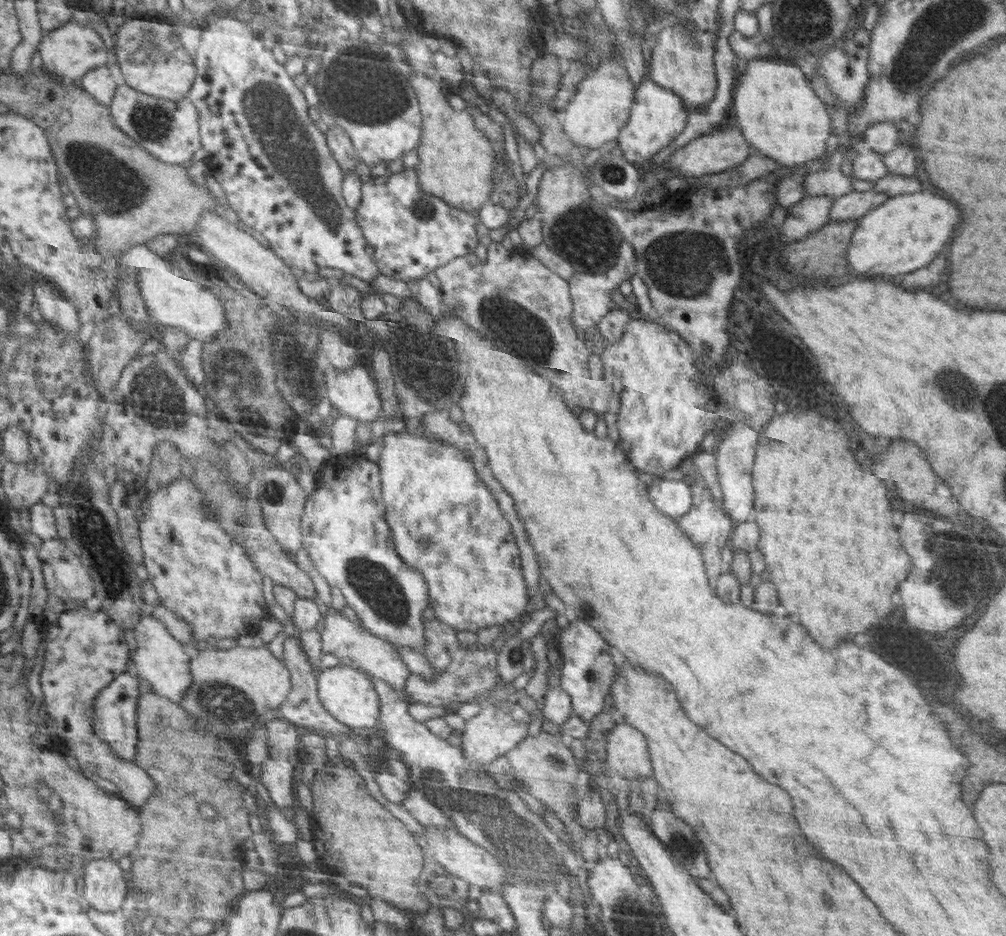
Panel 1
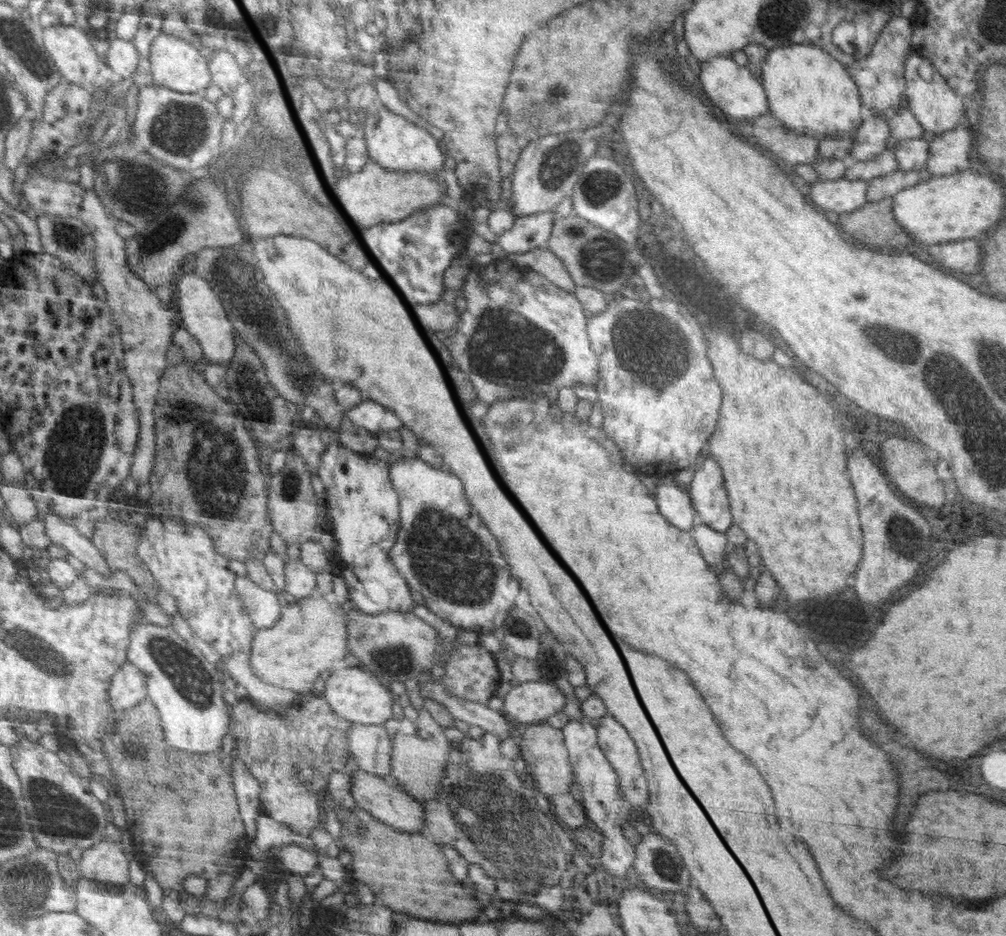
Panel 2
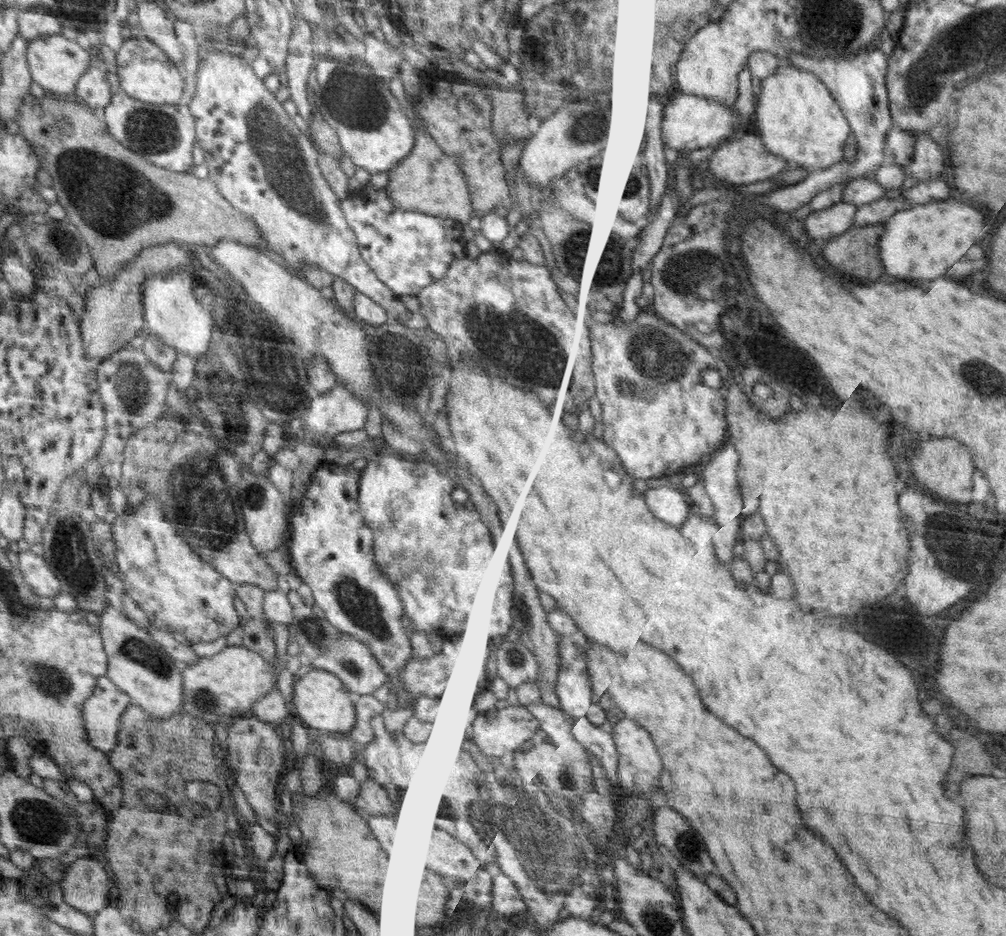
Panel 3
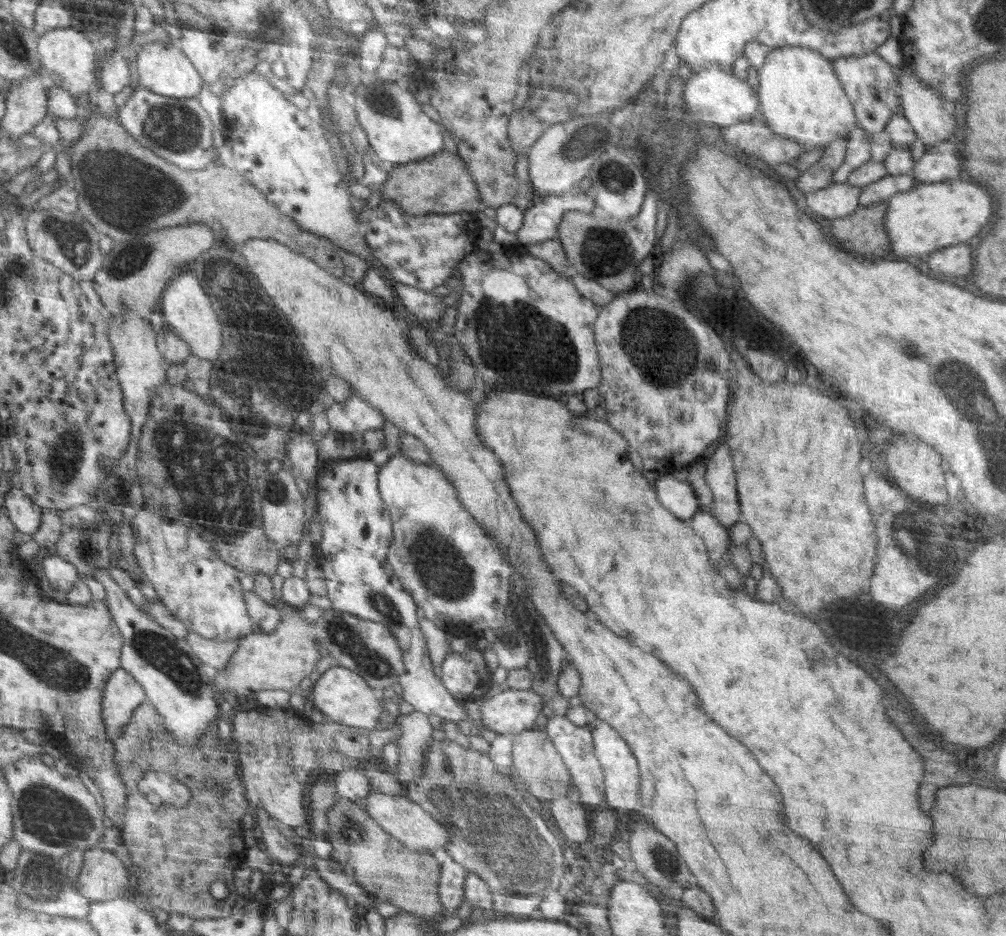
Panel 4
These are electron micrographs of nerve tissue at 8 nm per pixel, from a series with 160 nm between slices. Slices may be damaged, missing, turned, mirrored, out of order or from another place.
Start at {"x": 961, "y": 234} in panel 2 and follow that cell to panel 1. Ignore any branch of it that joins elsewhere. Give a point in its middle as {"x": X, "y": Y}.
{"x": 905, "y": 234}

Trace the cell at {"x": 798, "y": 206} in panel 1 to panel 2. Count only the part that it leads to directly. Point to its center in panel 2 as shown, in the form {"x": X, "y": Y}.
{"x": 839, "y": 197}

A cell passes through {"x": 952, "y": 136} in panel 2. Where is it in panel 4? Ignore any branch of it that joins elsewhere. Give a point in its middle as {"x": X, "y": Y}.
{"x": 941, "y": 163}

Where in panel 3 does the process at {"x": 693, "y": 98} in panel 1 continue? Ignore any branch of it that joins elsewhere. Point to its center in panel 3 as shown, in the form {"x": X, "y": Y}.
{"x": 764, "y": 18}

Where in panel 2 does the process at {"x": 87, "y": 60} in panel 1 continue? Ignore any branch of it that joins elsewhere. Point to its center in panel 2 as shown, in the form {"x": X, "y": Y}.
{"x": 72, "y": 52}

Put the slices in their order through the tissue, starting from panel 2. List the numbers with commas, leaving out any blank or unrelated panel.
2, 4, 3, 1

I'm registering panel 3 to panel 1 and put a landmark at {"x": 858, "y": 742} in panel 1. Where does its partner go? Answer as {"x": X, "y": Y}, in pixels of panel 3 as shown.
{"x": 862, "y": 732}

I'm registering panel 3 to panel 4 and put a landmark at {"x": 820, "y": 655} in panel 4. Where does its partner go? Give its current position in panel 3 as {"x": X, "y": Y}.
{"x": 839, "y": 649}

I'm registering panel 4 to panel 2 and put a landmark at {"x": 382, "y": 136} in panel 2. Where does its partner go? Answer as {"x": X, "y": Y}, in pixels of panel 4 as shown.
{"x": 392, "y": 130}

